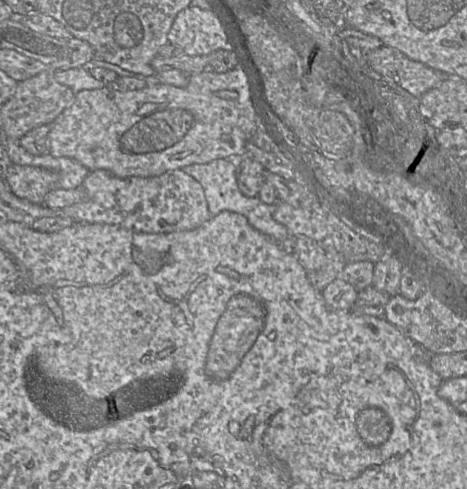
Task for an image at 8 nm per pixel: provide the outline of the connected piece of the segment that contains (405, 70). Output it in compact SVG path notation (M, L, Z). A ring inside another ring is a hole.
M382 45L366 53L366 60L374 71L385 78L391 78L415 97L421 97L447 77L443 72L411 60L390 46Z

